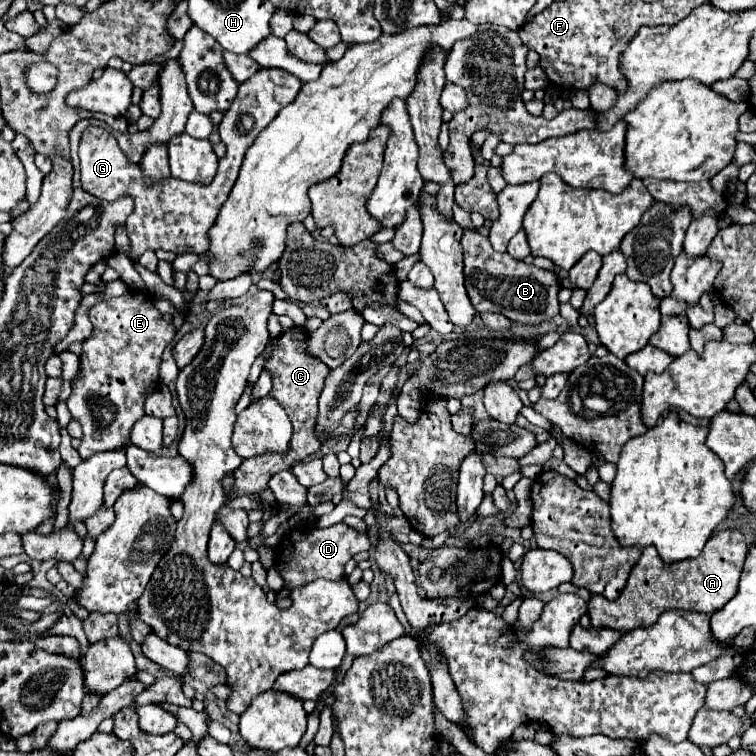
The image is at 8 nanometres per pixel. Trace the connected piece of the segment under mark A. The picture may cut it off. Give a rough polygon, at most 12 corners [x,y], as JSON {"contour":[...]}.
{"contour":[[731,529],[699,557],[643,547],[625,591],[591,595],[591,625],[631,631],[667,609],[717,611],[747,543]]}

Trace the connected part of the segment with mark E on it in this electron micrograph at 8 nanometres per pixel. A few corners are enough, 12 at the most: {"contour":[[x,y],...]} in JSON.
{"contour":[[139,291],[89,309],[67,407],[123,449],[175,327]]}

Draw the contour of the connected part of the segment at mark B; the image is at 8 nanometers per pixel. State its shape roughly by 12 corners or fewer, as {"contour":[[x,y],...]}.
{"contour":[[463,229],[473,307],[513,323],[559,315],[553,271]]}

